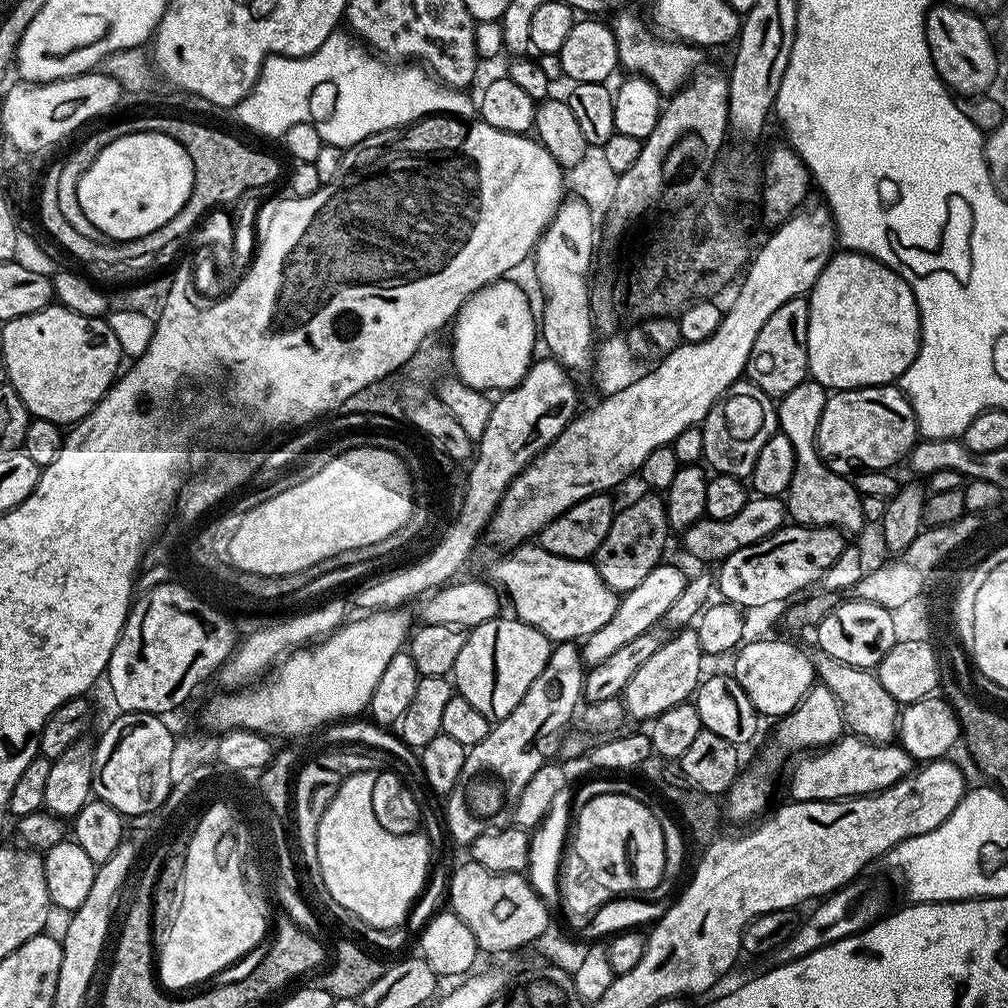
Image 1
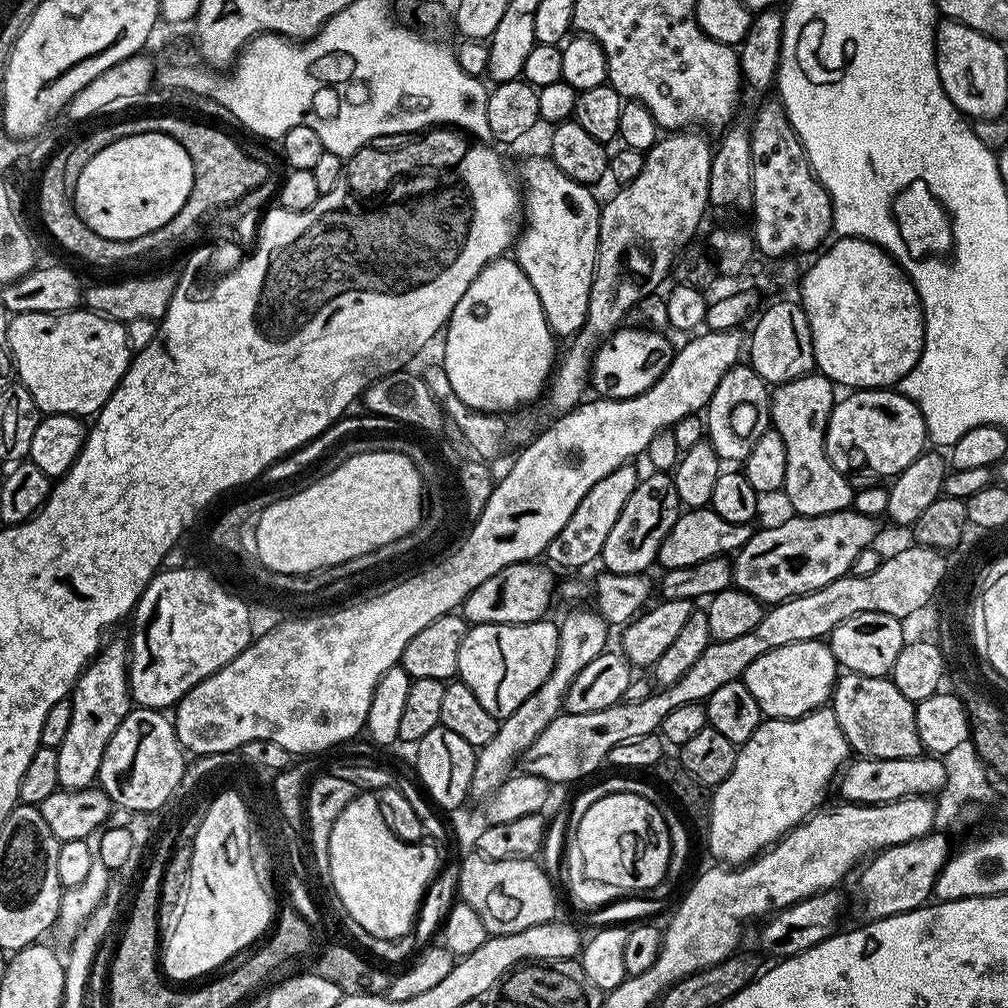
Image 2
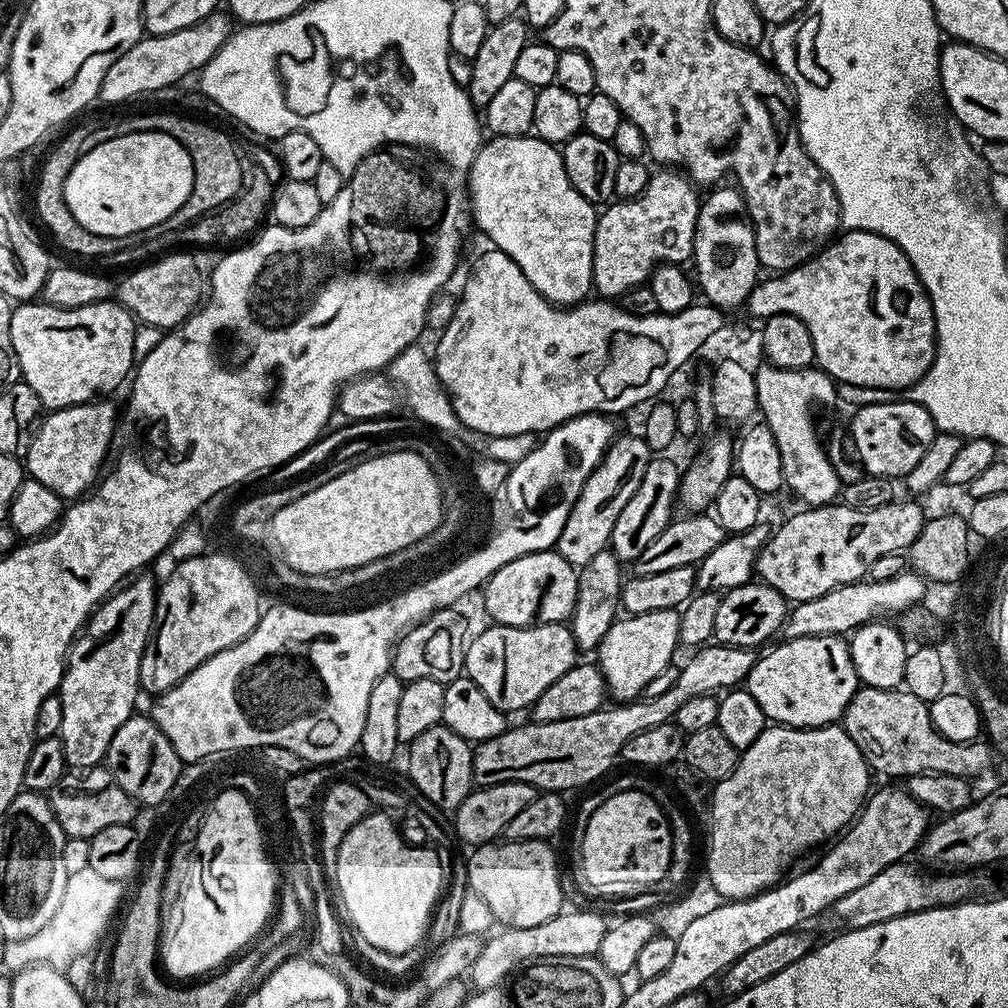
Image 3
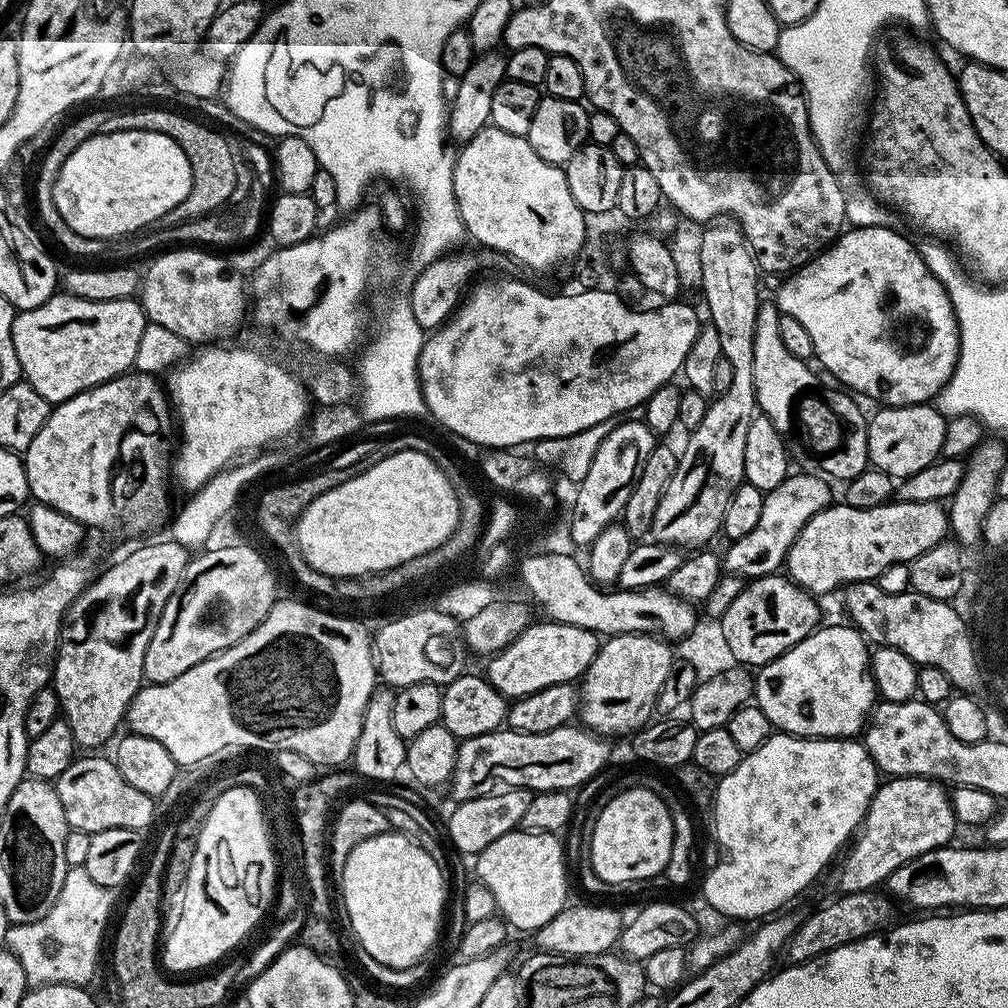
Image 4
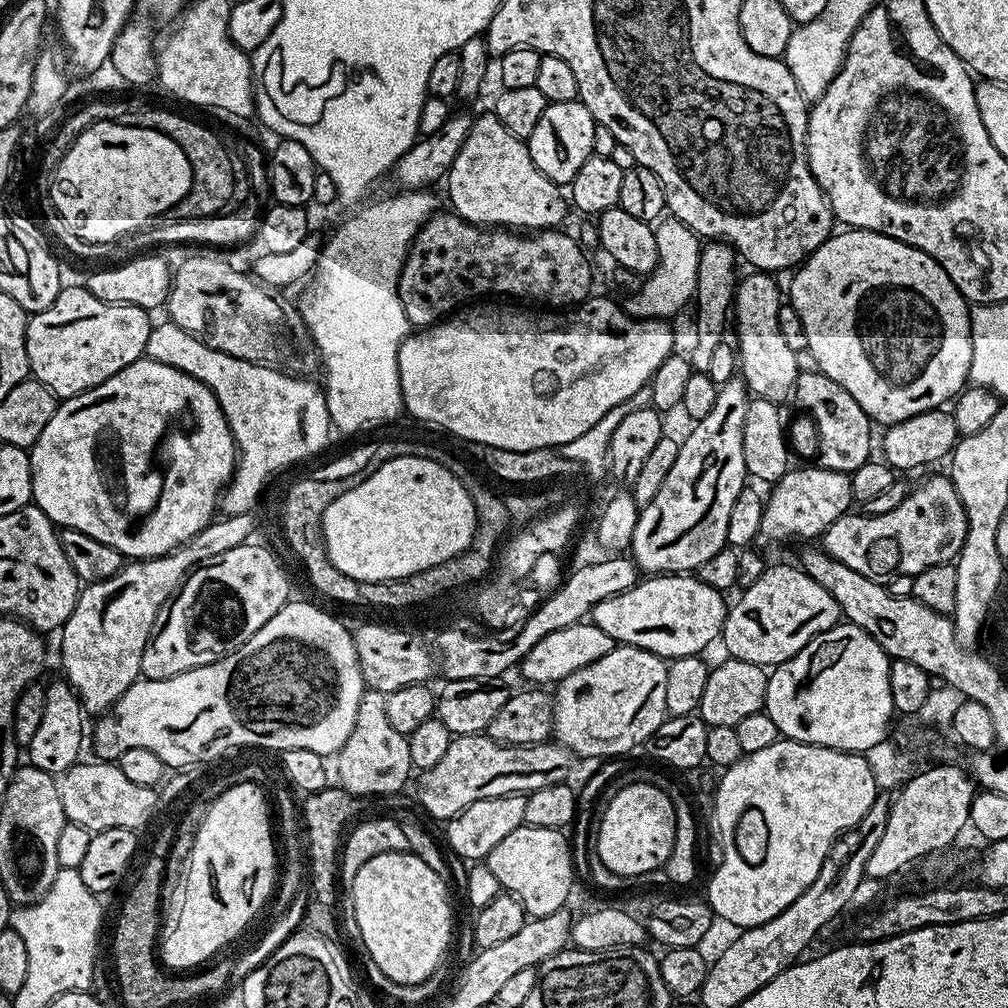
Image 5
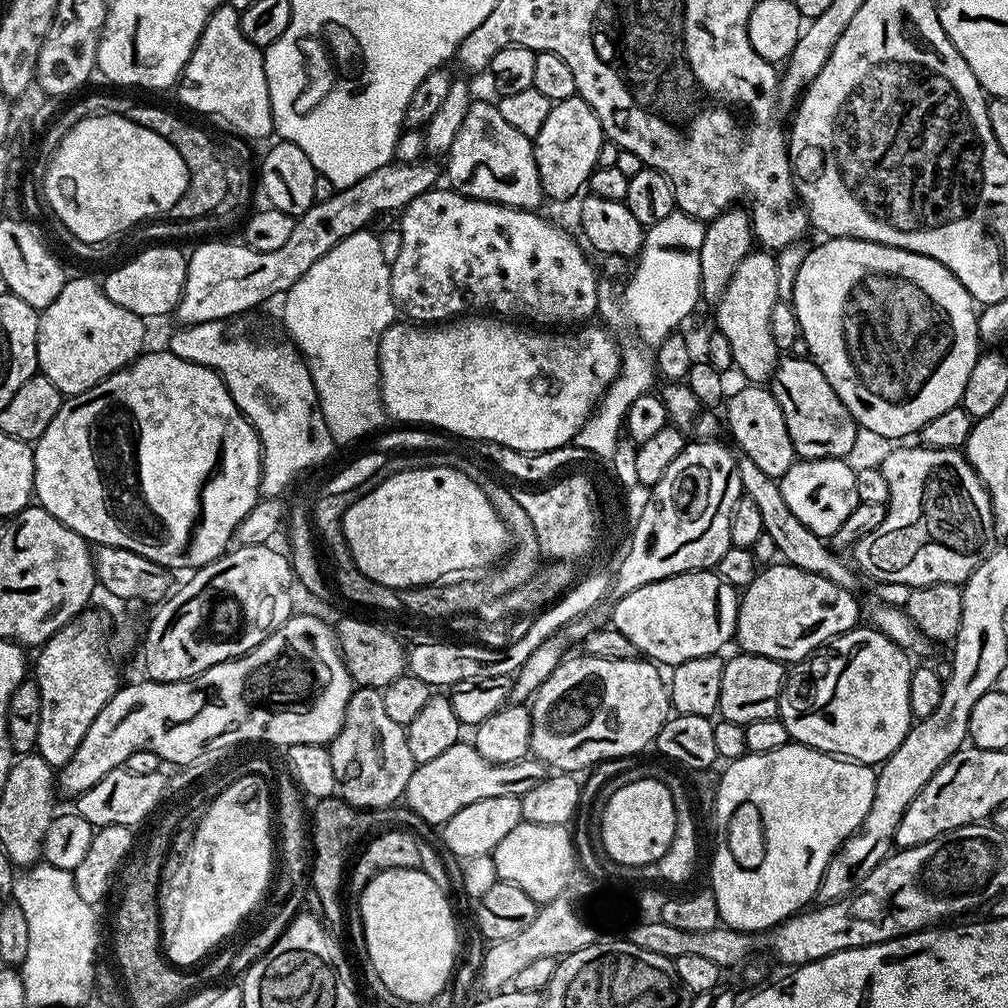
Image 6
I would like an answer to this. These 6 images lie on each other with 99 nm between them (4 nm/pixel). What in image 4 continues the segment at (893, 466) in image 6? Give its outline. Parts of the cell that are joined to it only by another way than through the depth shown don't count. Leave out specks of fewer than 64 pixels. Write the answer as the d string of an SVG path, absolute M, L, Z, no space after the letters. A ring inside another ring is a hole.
M833 502L814 514L794 538L786 575L813 594L832 592L860 580L875 581L888 567L911 564L944 541L949 532L948 513L940 502L889 502L870 510L854 510L849 504Z

